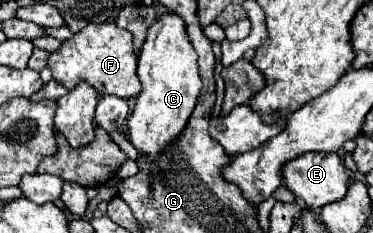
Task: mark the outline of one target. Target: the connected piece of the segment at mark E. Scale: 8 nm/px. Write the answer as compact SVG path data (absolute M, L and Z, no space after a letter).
M306 153L296 159L290 159L282 167L282 183L294 193L296 199L304 199L302 203L316 211L326 203L338 201L346 195L348 187L348 175L346 167L342 163L342 157L338 153Z

